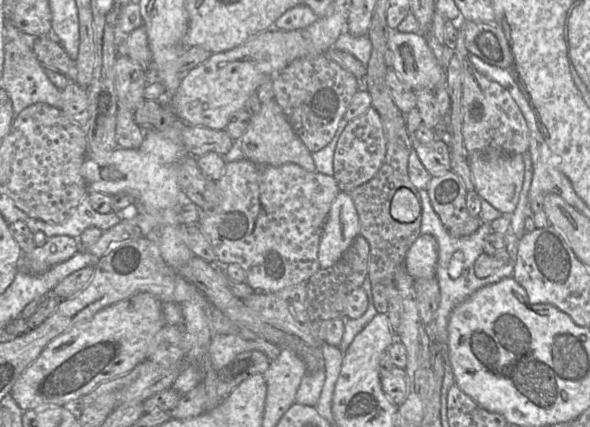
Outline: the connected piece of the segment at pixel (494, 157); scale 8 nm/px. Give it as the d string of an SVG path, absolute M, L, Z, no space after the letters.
M471 153L468 161L474 191L503 214L512 214L518 204L524 181L525 163L522 154Z

